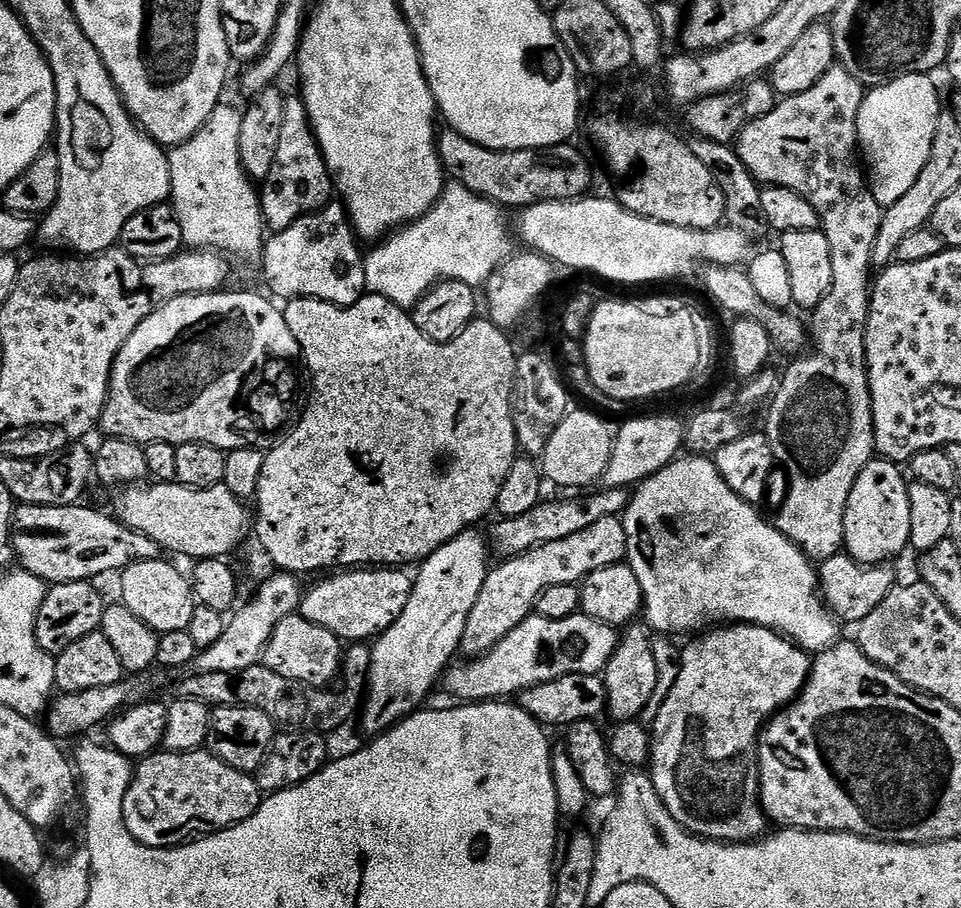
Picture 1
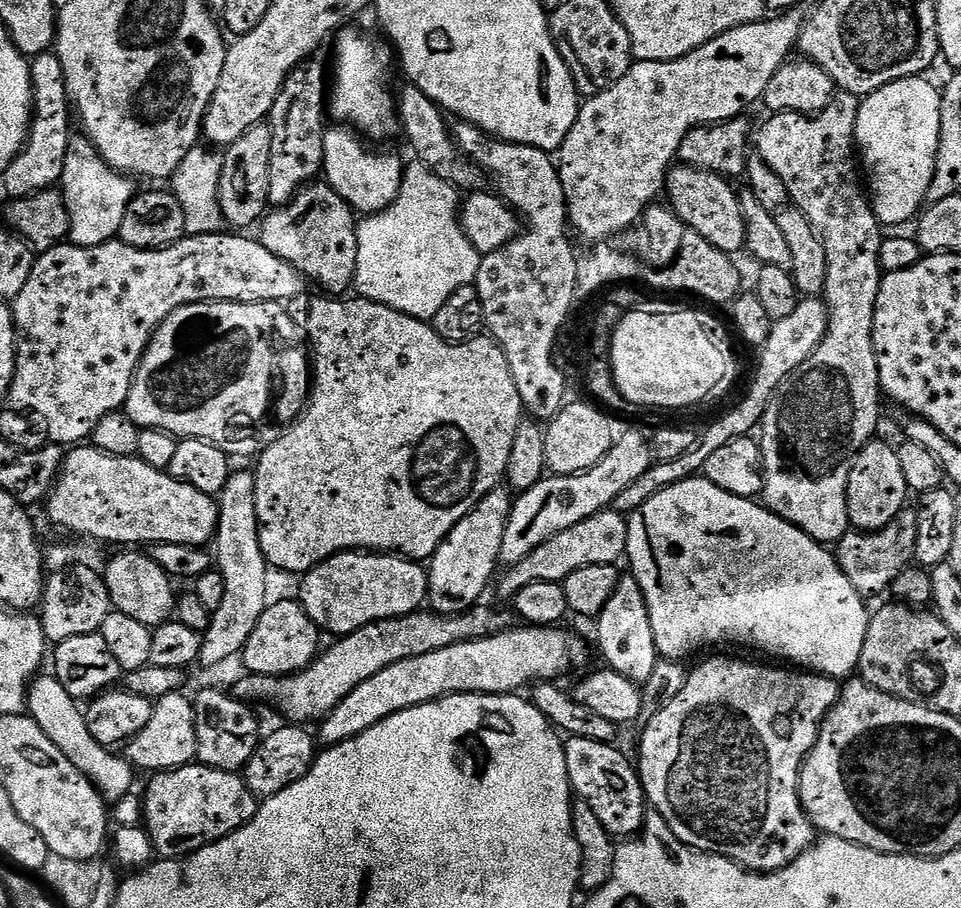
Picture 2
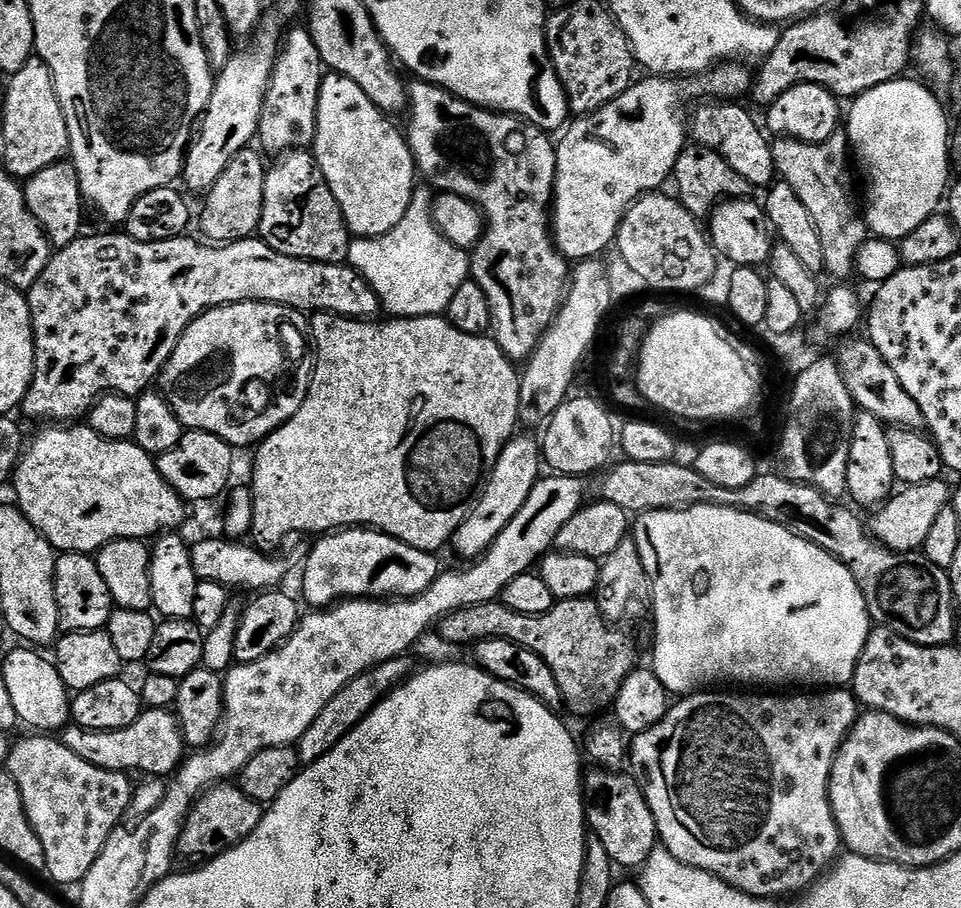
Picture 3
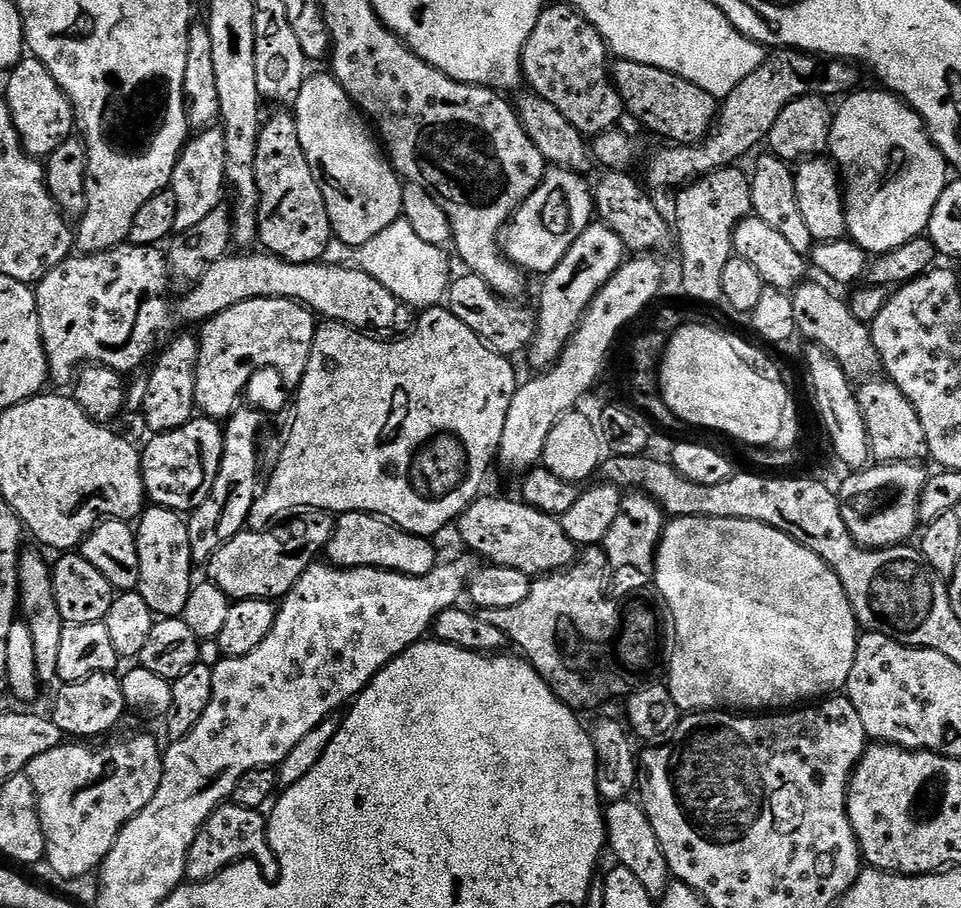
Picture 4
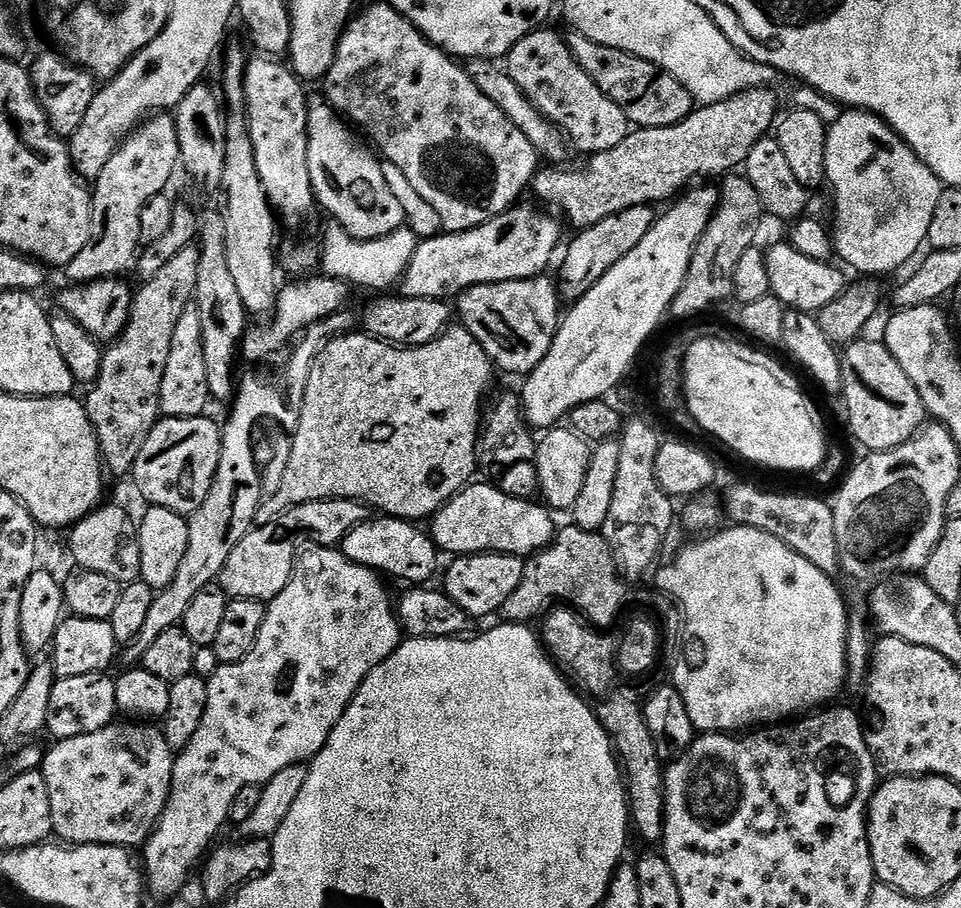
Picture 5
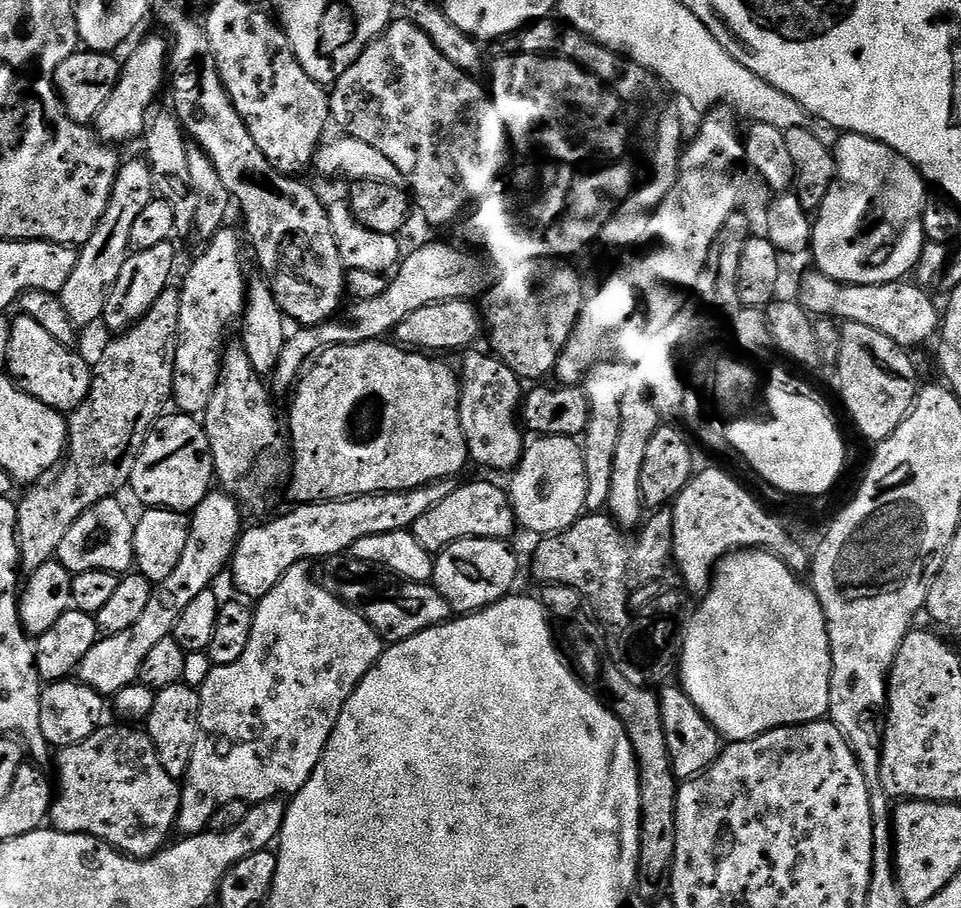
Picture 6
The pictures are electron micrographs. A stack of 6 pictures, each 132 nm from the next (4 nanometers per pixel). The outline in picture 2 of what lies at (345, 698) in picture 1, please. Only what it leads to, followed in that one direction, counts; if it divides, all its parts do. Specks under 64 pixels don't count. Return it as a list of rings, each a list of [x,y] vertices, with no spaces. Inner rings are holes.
[[[488,602],[476,604],[464,612],[433,612],[421,610],[411,612],[398,618],[379,620],[370,626],[362,626],[349,636],[341,636],[323,649],[317,659],[300,672],[290,676],[254,676],[241,675],[241,680],[233,688],[231,695],[244,701],[249,706],[256,704],[273,704],[287,723],[292,726],[312,726],[328,717],[330,710],[354,690],[402,658],[418,658],[418,654],[431,654],[433,650],[446,650],[446,646],[454,646],[458,642],[470,642],[478,638],[490,638],[499,632],[506,632],[513,627],[511,615],[491,608]]]

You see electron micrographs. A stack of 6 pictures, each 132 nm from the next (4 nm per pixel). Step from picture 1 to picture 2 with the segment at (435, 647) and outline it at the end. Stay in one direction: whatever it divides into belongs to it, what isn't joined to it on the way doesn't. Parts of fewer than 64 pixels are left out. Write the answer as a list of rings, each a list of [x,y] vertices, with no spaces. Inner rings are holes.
[[[501,486],[486,494],[478,506],[438,546],[427,565],[428,598],[427,603],[433,612],[464,612],[485,599],[484,591],[488,583],[497,575],[500,564],[502,538],[508,525],[508,515],[512,513],[514,496],[507,487]]]

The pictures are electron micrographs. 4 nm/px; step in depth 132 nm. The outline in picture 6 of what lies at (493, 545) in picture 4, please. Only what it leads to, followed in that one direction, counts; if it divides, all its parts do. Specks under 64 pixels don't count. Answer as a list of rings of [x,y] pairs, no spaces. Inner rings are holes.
[[[472,480],[469,484],[461,483],[454,494],[449,494],[438,506],[426,510],[418,522],[414,522],[411,534],[422,542],[427,552],[438,554],[448,544],[466,538],[490,538],[508,540],[512,531],[517,531],[516,515],[512,509],[512,500],[503,487],[491,484],[488,480]]]

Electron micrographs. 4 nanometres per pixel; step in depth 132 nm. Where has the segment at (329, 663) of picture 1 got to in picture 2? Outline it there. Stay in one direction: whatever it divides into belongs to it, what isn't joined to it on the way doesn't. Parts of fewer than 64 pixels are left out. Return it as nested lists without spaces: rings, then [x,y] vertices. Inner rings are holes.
[[[295,599],[276,600],[268,604],[258,624],[246,639],[242,651],[245,673],[254,676],[290,676],[300,672],[317,659],[321,651],[322,633],[316,623],[306,614],[306,610]]]

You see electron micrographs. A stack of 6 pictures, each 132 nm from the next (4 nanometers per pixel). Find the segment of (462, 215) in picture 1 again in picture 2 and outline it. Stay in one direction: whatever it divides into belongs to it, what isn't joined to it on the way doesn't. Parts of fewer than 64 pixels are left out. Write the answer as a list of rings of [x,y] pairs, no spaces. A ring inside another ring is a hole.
[[[417,159],[411,161],[412,164],[403,165],[402,171],[404,177],[400,183],[398,190],[398,198],[394,198],[392,205],[381,212],[373,212],[365,215],[363,219],[357,223],[356,233],[358,234],[358,266],[356,267],[356,278],[354,288],[363,299],[373,300],[382,306],[390,306],[390,310],[398,310],[402,314],[406,314],[410,318],[418,318],[425,322],[430,322],[434,318],[434,314],[438,314],[438,310],[442,310],[446,298],[450,298],[450,294],[454,294],[454,290],[458,290],[462,286],[473,283],[480,269],[481,254],[478,250],[474,250],[474,246],[470,242],[470,238],[466,238],[466,234],[460,225],[460,205],[462,196],[458,189],[450,183],[449,180],[438,178],[438,174],[434,174],[434,170],[430,170],[430,166],[426,166]]]

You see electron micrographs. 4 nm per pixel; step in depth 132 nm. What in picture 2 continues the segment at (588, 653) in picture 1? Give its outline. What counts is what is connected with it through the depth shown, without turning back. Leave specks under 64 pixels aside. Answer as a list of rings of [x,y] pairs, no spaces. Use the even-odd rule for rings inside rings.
[[[513,626],[506,632],[499,632],[490,638],[478,638],[470,642],[458,642],[454,646],[446,646],[446,650],[433,650],[431,654],[418,654],[418,658],[402,658],[400,662],[394,662],[392,666],[386,666],[384,670],[378,670],[378,674],[374,674],[372,678],[366,678],[366,682],[362,682],[360,686],[354,686],[354,690],[350,690],[350,694],[346,694],[346,698],[342,698],[340,702],[332,710],[326,719],[319,721],[320,736],[318,732],[318,740],[321,745],[331,746],[340,744],[343,740],[354,738],[358,734],[362,734],[362,730],[370,730],[370,726],[374,726],[378,722],[382,722],[386,718],[390,718],[390,714],[398,714],[407,708],[414,706],[422,706],[429,704],[435,700],[441,700],[443,696],[453,696],[454,694],[470,694],[471,692],[481,692],[487,696],[506,696],[509,694],[519,693],[520,688],[527,689],[529,686],[535,685],[537,682],[552,682],[560,676],[572,664],[572,659],[576,656],[576,644],[572,641],[572,636],[568,632],[563,632],[563,627],[553,626],[550,628],[537,628],[535,626]]]

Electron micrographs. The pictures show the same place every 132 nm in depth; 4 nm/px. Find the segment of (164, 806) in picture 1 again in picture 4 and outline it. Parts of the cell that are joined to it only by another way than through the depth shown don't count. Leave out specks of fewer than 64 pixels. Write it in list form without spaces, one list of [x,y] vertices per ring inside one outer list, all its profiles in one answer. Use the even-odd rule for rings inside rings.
[[[225,802],[215,808],[206,818],[202,830],[198,830],[198,838],[194,838],[194,846],[190,846],[186,858],[185,877],[189,881],[213,880],[222,870],[241,860],[272,856],[272,847],[268,844],[268,821],[261,810],[246,810],[246,806],[238,806]]]

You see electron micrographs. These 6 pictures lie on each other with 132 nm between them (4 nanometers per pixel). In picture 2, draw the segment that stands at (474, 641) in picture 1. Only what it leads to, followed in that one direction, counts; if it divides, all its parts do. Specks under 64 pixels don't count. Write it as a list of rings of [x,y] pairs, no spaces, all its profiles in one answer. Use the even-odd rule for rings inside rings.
[[[605,510],[578,522],[578,526],[570,526],[570,530],[562,530],[562,534],[554,534],[538,550],[530,550],[526,558],[511,565],[504,577],[501,575],[500,592],[508,598],[515,598],[518,590],[530,586],[530,582],[563,582],[574,570],[582,570],[582,566],[619,565],[628,551],[628,522],[621,513]]]

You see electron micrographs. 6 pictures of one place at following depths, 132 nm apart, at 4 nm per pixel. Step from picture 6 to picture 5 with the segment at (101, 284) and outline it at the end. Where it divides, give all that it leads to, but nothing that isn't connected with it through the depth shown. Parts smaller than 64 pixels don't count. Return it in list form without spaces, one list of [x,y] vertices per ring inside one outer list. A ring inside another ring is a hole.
[[[156,114],[131,132],[120,149],[106,162],[106,170],[98,174],[92,188],[93,236],[78,258],[66,265],[72,284],[89,284],[95,280],[123,277],[128,267],[135,265],[141,251],[142,206],[150,198],[161,195],[180,164],[178,130],[171,115]]]

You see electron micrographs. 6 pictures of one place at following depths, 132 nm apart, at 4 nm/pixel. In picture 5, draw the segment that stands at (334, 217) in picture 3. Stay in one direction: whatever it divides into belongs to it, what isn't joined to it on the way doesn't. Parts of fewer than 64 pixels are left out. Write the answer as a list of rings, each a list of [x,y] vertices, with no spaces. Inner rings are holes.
[[[263,54],[251,57],[244,71],[246,102],[244,107],[248,118],[248,137],[254,146],[254,162],[258,166],[258,178],[266,190],[266,198],[272,203],[272,210],[288,228],[300,228],[315,212],[318,201],[310,182],[308,165],[308,105],[310,97],[304,93],[305,85],[299,76],[283,59]]]

